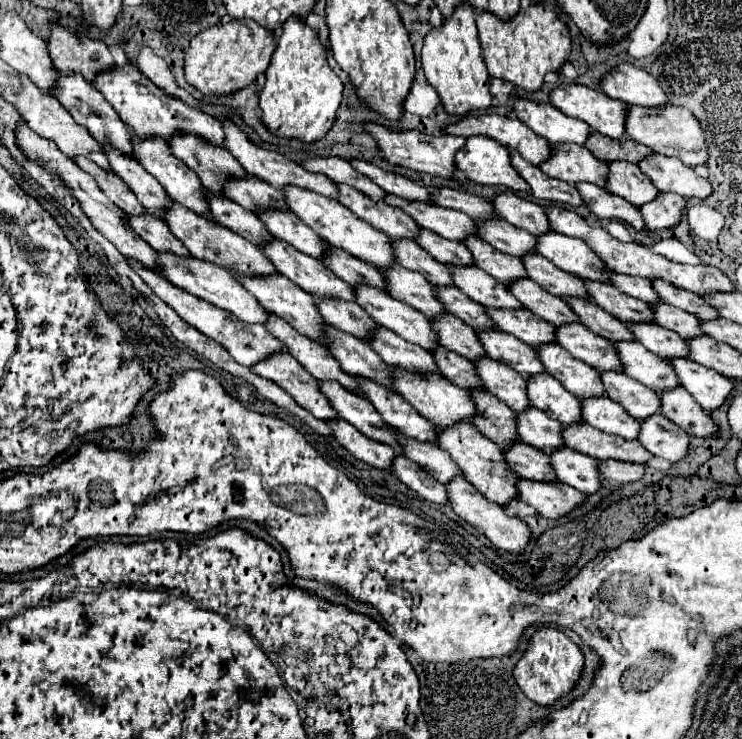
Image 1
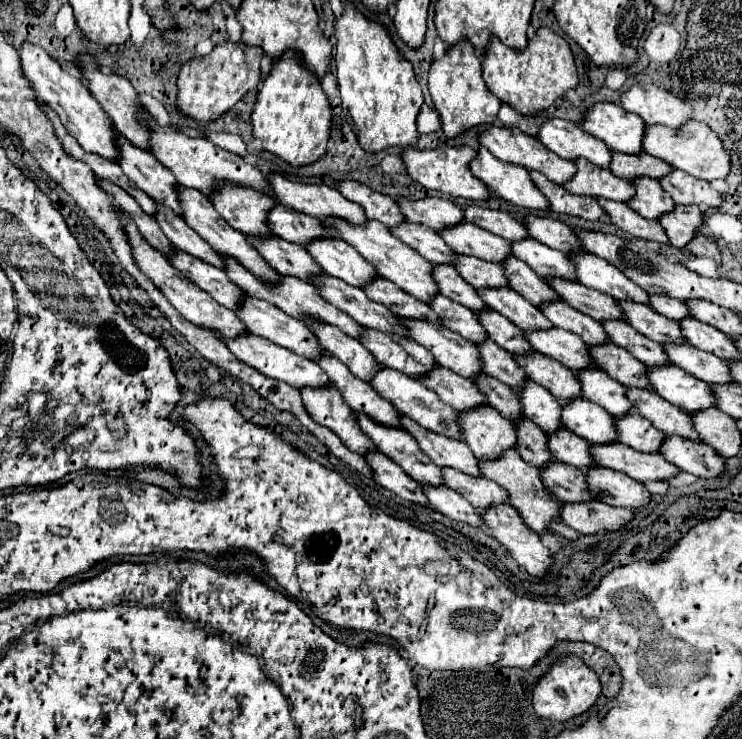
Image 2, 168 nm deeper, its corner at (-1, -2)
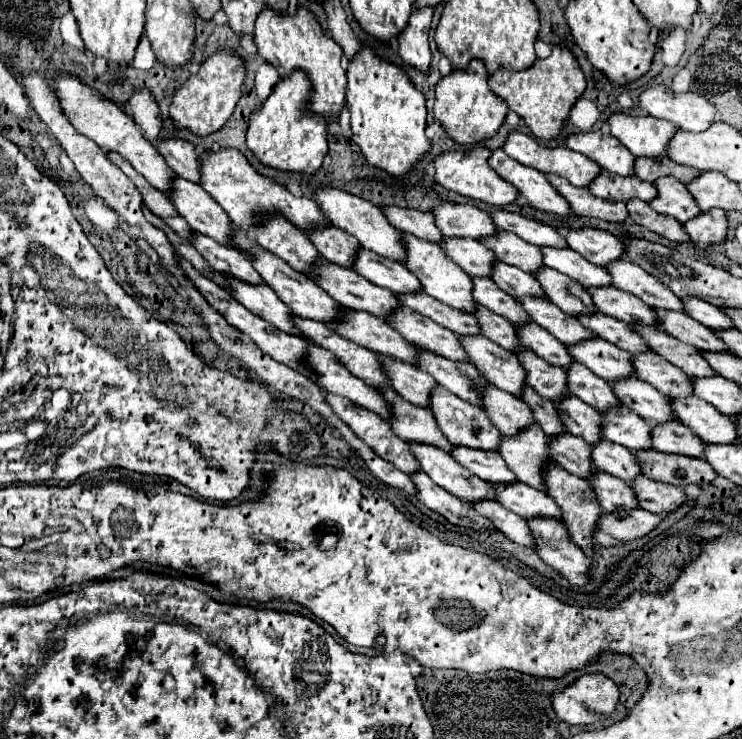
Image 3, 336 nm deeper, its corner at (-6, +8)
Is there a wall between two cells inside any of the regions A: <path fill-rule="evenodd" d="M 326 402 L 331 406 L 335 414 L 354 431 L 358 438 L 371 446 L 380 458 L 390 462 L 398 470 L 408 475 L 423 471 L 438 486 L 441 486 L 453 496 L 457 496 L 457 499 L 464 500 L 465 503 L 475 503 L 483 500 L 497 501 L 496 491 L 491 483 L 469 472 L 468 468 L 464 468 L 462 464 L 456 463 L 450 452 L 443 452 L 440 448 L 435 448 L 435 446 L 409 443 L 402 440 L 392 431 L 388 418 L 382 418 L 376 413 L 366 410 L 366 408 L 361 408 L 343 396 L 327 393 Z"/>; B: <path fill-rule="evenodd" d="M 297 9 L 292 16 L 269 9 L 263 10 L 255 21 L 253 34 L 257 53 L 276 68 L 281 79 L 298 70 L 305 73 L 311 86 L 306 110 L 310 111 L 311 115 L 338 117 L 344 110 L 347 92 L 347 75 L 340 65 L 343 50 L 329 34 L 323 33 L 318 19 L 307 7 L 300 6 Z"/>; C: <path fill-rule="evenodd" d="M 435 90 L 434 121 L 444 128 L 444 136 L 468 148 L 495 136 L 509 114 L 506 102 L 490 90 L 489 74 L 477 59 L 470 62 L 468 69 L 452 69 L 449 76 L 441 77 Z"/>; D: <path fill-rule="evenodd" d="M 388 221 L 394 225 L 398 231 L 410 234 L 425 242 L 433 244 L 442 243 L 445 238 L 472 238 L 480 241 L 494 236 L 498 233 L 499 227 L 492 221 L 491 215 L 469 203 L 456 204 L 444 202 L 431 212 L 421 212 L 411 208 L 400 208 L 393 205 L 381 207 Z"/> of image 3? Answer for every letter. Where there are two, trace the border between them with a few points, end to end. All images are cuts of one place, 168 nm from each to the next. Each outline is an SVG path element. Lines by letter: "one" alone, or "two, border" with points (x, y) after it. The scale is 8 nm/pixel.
A: two, border (410, 443), (411, 453), (421, 470)
B: one
C: one
D: two, border (433, 211), (434, 223), (445, 237)

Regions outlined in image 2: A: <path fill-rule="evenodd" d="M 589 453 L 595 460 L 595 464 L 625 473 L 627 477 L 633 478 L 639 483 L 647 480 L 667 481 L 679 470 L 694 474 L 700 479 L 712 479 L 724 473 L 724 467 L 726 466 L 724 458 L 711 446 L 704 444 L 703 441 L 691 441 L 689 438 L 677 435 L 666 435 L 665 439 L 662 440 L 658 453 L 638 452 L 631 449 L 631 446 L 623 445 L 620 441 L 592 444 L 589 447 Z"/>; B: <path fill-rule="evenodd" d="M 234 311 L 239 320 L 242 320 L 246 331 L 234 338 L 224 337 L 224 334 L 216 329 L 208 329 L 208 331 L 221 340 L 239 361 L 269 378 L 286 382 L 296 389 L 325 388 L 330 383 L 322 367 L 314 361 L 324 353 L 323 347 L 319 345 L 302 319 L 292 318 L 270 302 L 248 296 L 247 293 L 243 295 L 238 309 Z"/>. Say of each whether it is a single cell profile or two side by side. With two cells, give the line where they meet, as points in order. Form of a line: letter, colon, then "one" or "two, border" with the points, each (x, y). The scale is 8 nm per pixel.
A: two, border (657, 453), (660, 453), (679, 469)
B: two, border (246, 331), (249, 330), (252, 333), (266, 337), (313, 361)

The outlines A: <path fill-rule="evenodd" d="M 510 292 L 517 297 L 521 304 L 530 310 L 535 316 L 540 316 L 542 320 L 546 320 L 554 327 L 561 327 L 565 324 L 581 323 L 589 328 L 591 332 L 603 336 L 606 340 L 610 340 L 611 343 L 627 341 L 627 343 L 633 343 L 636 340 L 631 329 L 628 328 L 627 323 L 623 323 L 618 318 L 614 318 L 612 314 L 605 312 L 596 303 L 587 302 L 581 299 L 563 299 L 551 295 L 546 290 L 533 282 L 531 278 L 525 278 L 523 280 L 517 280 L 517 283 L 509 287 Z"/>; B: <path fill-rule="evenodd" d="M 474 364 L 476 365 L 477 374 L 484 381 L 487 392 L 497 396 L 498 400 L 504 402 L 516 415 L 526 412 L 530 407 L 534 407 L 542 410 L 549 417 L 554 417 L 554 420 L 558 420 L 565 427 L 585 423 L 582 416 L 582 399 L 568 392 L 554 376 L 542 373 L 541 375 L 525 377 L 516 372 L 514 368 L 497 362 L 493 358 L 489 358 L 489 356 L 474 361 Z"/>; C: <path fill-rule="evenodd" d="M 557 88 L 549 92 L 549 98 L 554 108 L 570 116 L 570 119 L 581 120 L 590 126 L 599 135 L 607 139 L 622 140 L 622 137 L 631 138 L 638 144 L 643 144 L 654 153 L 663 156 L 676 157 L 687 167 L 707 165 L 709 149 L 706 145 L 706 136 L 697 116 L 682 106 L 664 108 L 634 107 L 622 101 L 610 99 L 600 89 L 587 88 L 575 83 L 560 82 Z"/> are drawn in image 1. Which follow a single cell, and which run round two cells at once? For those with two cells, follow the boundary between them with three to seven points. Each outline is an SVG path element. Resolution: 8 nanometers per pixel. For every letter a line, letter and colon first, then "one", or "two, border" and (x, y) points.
A: two, border (566, 299), (568, 305), (577, 315), (579, 322)
B: two, border (528, 377), (526, 392), (533, 406)
C: two, border (631, 106), (625, 119), (625, 136)

